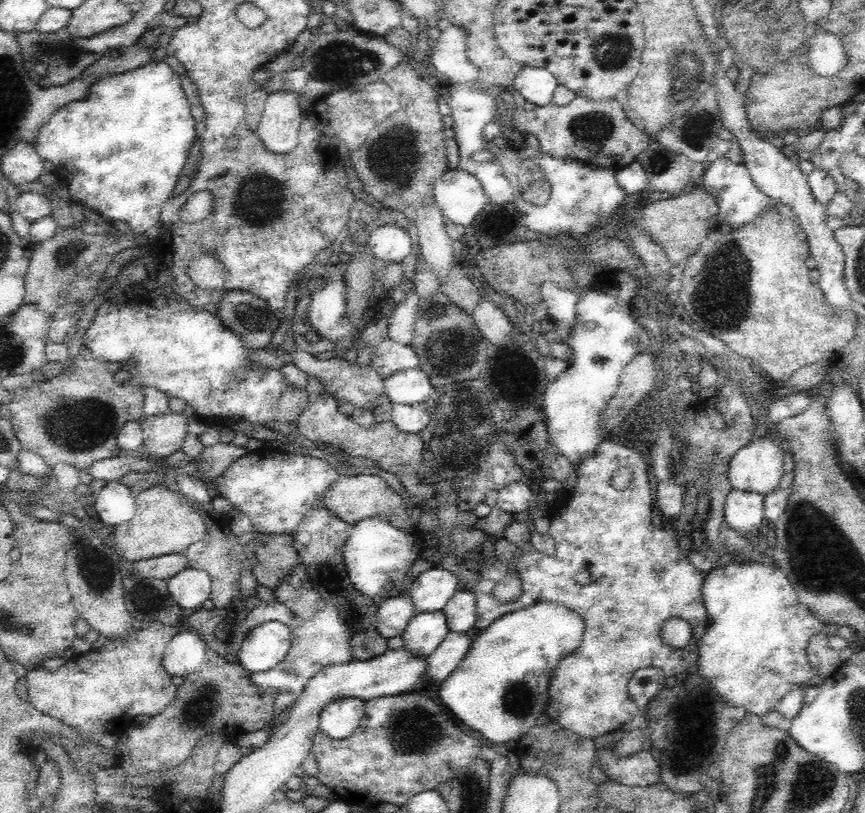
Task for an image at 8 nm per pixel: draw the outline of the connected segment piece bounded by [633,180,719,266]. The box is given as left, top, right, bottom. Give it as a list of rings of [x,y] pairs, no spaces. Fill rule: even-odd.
[[[698,180],[677,196],[669,195],[667,200],[658,200],[648,204],[636,218],[633,224],[641,226],[661,246],[673,266],[683,264],[686,258],[699,249],[700,243],[705,240],[713,228],[718,225],[717,216],[719,206],[715,196],[708,192],[703,183]]]

